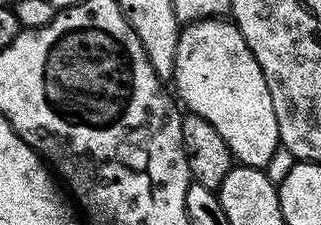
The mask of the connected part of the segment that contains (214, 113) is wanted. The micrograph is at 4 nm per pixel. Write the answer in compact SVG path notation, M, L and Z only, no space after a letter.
M227 18L192 20L179 33L177 58L175 59L174 91L187 112L196 112L229 146L231 155L240 165L266 169L275 151L281 147L277 130L277 114L273 114L273 98L269 98L269 86L265 86L265 74L253 58L253 50L241 38L241 30Z

